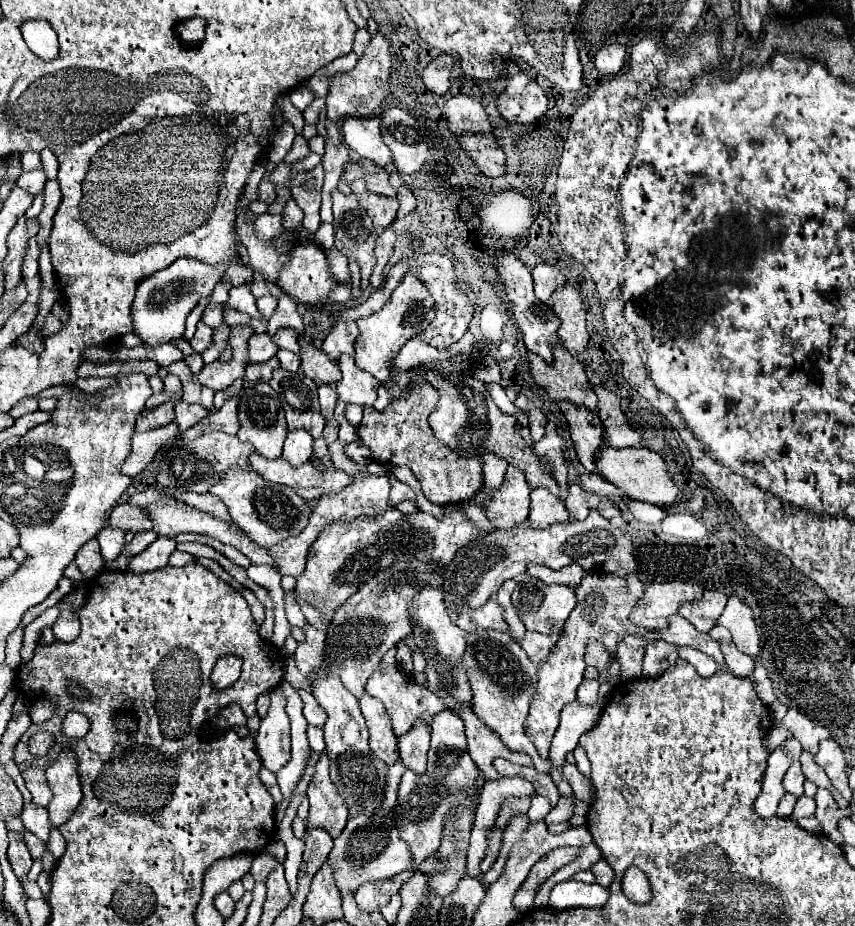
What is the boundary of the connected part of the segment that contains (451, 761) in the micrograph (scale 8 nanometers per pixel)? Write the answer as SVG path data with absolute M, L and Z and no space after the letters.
M448 709L442 713L436 713L432 717L432 745L428 751L428 775L436 777L436 781L444 781L444 785L448 785L448 789L452 789L452 793L456 789L464 789L464 791L472 791L472 785L476 785L476 777L478 777L478 769L474 765L474 761L468 755L468 747L466 747L466 735L464 735L464 721L450 713Z

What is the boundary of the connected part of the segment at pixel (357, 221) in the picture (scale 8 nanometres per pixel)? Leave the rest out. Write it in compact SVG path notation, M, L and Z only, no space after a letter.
M334 189L332 201L334 201L332 225L334 225L334 231L336 231L334 245L338 247L340 253L344 253L348 259L354 259L360 265L362 289L366 289L370 273L376 265L374 241L376 241L378 235L374 231L372 219L360 207L354 193L344 195L342 191Z

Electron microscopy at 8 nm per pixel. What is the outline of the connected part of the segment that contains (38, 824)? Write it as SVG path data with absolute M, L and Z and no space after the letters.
M28 803L24 805L24 811L22 811L22 821L24 821L24 827L34 833L38 839L42 841L48 841L50 837L50 829L52 829L52 823L48 819L48 813L44 807L38 807L34 803Z

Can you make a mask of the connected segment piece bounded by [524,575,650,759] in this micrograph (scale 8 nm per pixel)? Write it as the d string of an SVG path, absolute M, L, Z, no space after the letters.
M590 575L590 577L583 579L581 585L577 587L576 596L578 605L570 613L558 643L552 647L544 665L540 665L540 669L538 669L536 693L530 701L530 713L528 713L528 719L524 723L528 739L536 745L540 757L544 757L544 759L548 757L550 741L552 741L556 729L558 729L560 711L566 703L576 699L576 689L578 689L578 685L584 677L586 667L588 667L586 661L584 661L588 641L596 639L596 641L604 643L608 653L616 653L618 643L626 635L646 635L646 633L650 633L650 629L638 627L630 621L630 613L636 607L638 599L628 591L628 585L626 585L624 577L618 577L618 575L592 577Z

